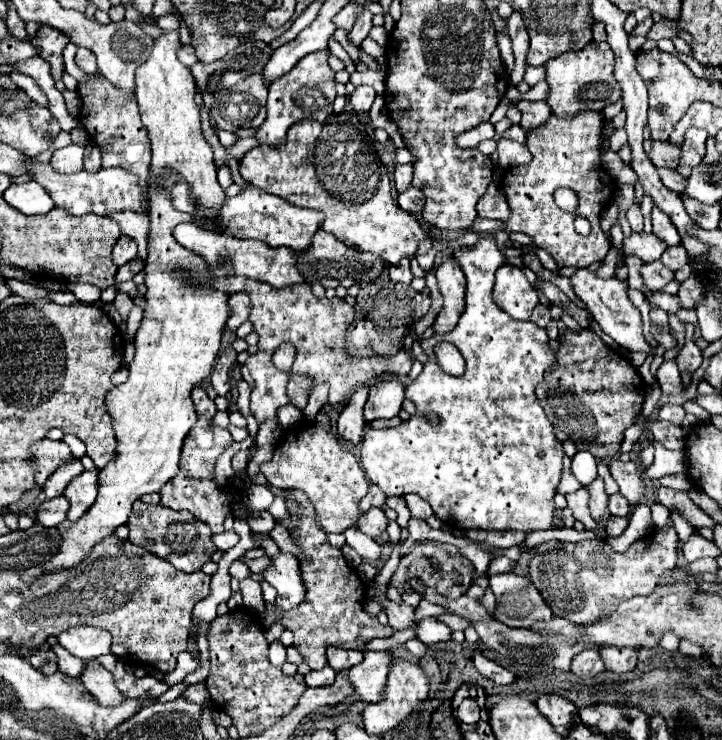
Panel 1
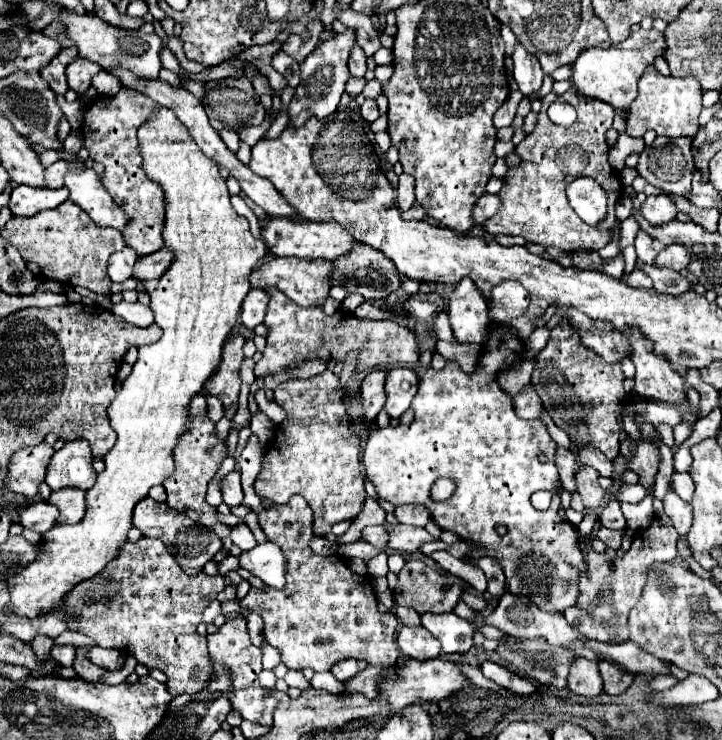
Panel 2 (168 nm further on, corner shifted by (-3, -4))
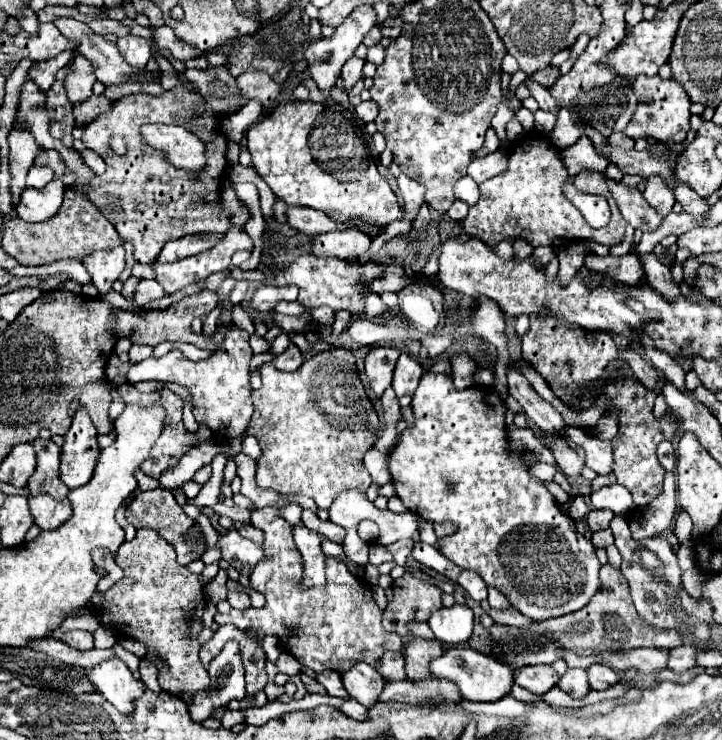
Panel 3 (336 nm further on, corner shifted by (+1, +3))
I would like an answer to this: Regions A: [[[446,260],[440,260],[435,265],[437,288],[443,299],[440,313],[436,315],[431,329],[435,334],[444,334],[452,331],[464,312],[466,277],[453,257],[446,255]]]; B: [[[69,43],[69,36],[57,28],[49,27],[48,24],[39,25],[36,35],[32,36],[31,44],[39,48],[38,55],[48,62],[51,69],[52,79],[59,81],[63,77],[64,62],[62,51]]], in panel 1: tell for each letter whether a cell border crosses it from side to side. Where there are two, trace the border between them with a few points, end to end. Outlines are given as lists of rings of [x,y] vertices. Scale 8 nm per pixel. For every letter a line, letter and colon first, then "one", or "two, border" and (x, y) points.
A: one
B: one

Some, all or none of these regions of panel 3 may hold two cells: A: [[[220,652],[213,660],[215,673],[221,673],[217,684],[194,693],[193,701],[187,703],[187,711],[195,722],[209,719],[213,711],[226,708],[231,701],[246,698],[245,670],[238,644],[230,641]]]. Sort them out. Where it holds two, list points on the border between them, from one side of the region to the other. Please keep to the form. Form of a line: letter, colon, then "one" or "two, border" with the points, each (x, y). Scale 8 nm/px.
A: one

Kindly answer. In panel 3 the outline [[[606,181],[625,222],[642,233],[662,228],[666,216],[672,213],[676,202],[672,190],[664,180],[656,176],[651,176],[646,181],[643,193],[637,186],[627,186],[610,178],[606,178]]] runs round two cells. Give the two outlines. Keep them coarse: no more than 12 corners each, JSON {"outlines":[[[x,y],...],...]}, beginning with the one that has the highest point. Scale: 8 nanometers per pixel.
{"outlines":[[[656,176],[646,182],[643,198],[669,216],[676,202],[671,188]],[[606,181],[625,222],[642,233],[666,216],[647,204],[637,186]]]}

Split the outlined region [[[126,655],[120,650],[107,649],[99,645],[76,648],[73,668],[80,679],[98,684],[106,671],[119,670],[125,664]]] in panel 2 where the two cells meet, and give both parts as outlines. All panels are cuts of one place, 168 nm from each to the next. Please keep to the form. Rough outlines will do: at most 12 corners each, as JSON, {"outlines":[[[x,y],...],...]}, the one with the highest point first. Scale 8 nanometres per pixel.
{"outlines":[[[99,645],[88,647],[88,660],[106,671],[119,670],[126,655]],[[88,647],[76,648],[73,666],[80,679],[98,684],[106,670],[88,660]]]}

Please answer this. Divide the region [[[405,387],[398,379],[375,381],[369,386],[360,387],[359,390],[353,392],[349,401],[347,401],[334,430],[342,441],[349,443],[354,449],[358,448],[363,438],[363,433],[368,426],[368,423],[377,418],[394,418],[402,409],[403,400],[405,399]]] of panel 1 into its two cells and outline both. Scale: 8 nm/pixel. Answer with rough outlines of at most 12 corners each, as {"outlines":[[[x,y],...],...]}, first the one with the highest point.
{"outlines":[[[398,379],[368,387],[365,422],[394,418],[406,398]],[[369,387],[347,401],[334,430],[358,448],[368,426],[363,415]]]}

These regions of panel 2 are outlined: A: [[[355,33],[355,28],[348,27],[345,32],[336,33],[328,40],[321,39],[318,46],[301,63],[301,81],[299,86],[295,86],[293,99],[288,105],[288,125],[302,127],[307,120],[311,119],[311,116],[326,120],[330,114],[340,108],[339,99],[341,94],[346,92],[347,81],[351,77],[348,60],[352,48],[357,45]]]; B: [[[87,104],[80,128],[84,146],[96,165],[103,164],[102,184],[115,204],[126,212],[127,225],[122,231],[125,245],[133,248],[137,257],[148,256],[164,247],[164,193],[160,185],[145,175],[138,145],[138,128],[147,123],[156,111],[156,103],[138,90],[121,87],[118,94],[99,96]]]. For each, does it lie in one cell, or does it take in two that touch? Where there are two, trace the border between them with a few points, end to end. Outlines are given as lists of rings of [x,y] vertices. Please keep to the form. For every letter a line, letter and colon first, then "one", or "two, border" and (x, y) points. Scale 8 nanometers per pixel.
A: one
B: one

